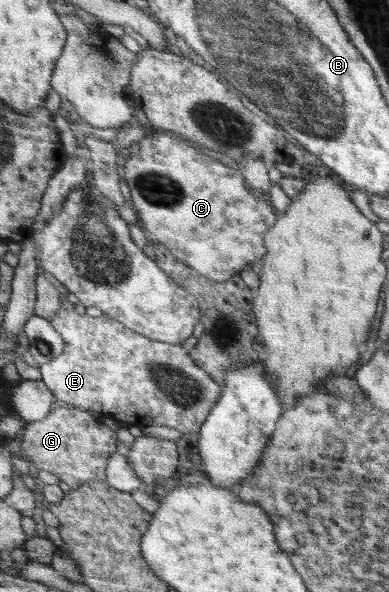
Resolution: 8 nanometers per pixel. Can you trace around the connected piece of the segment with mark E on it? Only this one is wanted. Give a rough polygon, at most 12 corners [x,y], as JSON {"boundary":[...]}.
{"boundary":[[60,309],[55,398],[195,433],[223,387],[182,346]]}

